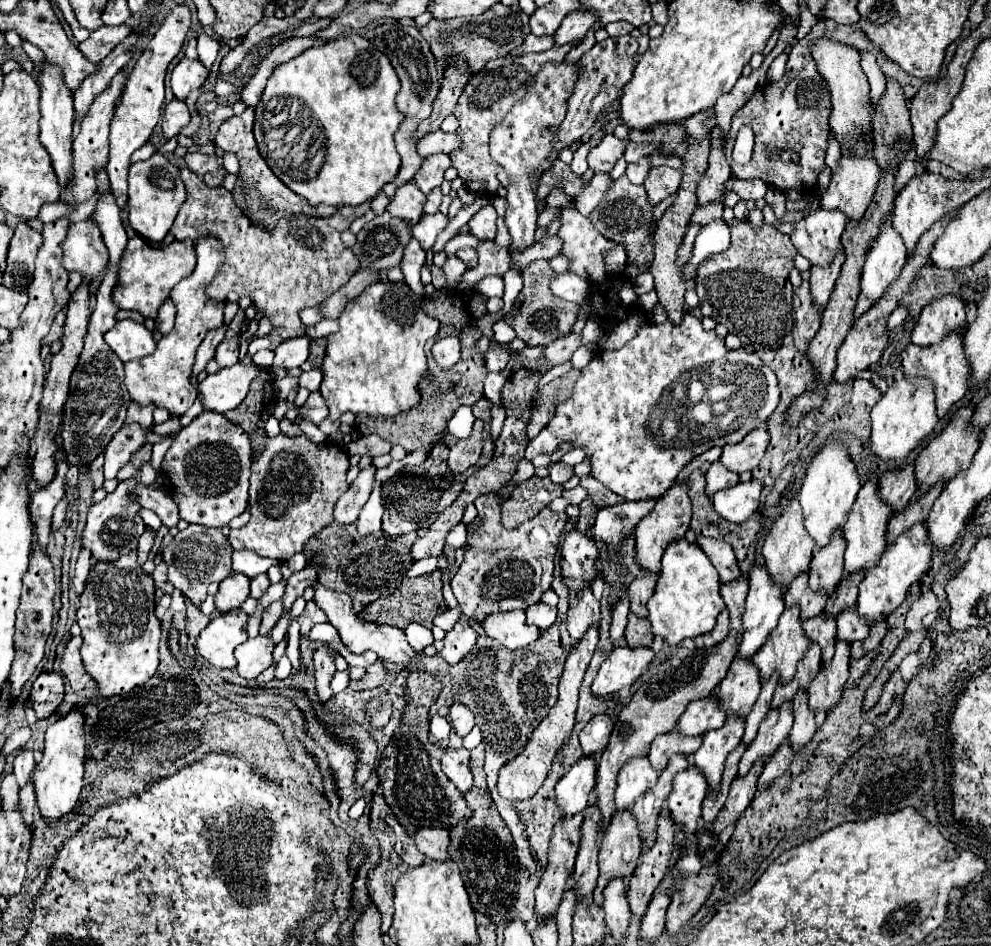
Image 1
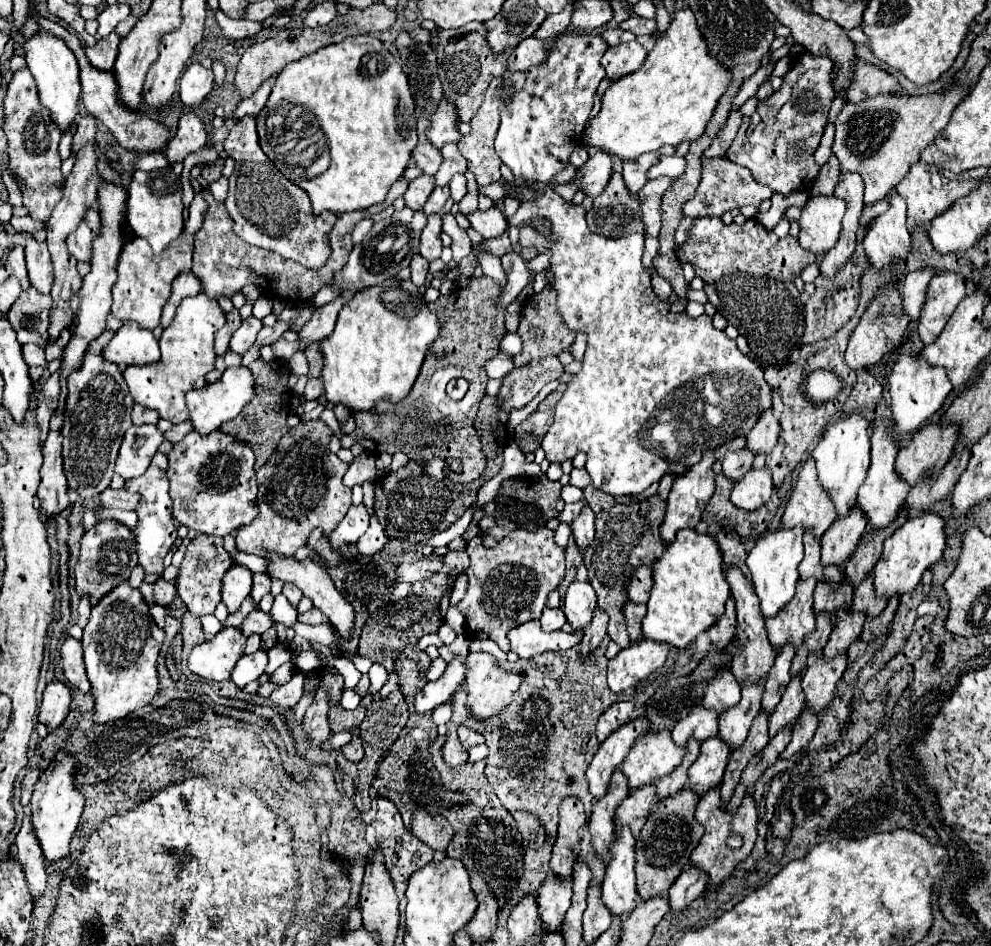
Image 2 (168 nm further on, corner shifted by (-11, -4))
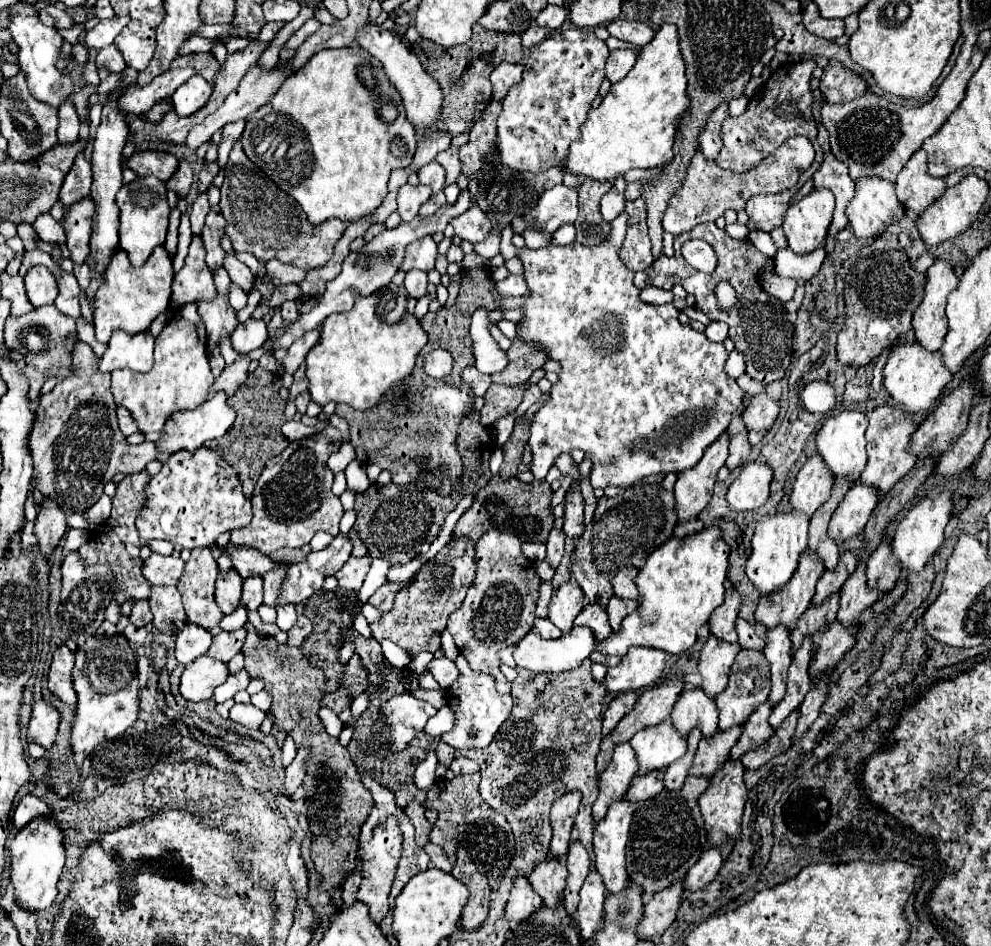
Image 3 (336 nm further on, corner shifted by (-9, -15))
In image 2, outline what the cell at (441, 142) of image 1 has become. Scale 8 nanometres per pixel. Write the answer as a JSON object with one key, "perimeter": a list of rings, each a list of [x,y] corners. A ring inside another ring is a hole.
{"perimeter":[[[443,98],[437,112],[431,116],[431,128],[427,132],[427,138],[435,148],[443,148],[445,144],[459,144],[463,136],[457,126],[459,118],[455,114],[455,108],[447,102],[447,98]]]}

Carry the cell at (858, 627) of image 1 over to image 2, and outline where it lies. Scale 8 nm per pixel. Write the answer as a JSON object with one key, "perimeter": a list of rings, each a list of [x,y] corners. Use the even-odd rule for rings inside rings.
{"perimeter":[[[869,576],[869,580],[865,580],[865,584],[861,584],[861,588],[855,590],[853,596],[853,612],[863,612],[865,616],[879,616],[885,610],[883,600],[877,600],[873,596],[873,578]]]}

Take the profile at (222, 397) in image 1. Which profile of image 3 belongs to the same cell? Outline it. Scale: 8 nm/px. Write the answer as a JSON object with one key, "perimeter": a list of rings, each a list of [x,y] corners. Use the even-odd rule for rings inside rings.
{"perimeter":[[[217,391],[211,399],[207,399],[205,403],[201,403],[197,409],[191,409],[191,411],[181,411],[181,413],[173,413],[165,427],[163,427],[163,433],[159,437],[159,441],[155,441],[159,453],[165,457],[165,455],[171,455],[171,453],[177,453],[181,449],[187,449],[187,451],[197,451],[199,447],[203,447],[205,441],[209,439],[219,439],[223,437],[229,427],[233,425],[235,421],[235,411],[227,405],[227,395],[223,395],[221,391]]]}

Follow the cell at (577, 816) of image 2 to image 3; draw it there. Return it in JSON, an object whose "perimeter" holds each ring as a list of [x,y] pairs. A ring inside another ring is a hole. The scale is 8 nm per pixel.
{"perimeter":[[[569,791],[555,799],[551,807],[551,827],[553,827],[553,839],[551,839],[551,855],[557,859],[563,859],[567,853],[567,847],[571,843],[571,829],[575,825],[577,809],[581,803],[579,791]]]}

